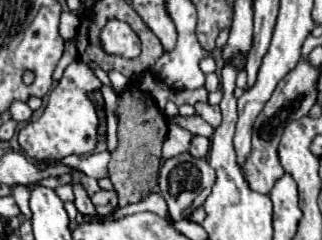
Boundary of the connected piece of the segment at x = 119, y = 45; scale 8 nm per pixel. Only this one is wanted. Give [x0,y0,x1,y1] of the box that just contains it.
[101,20,141,58]

